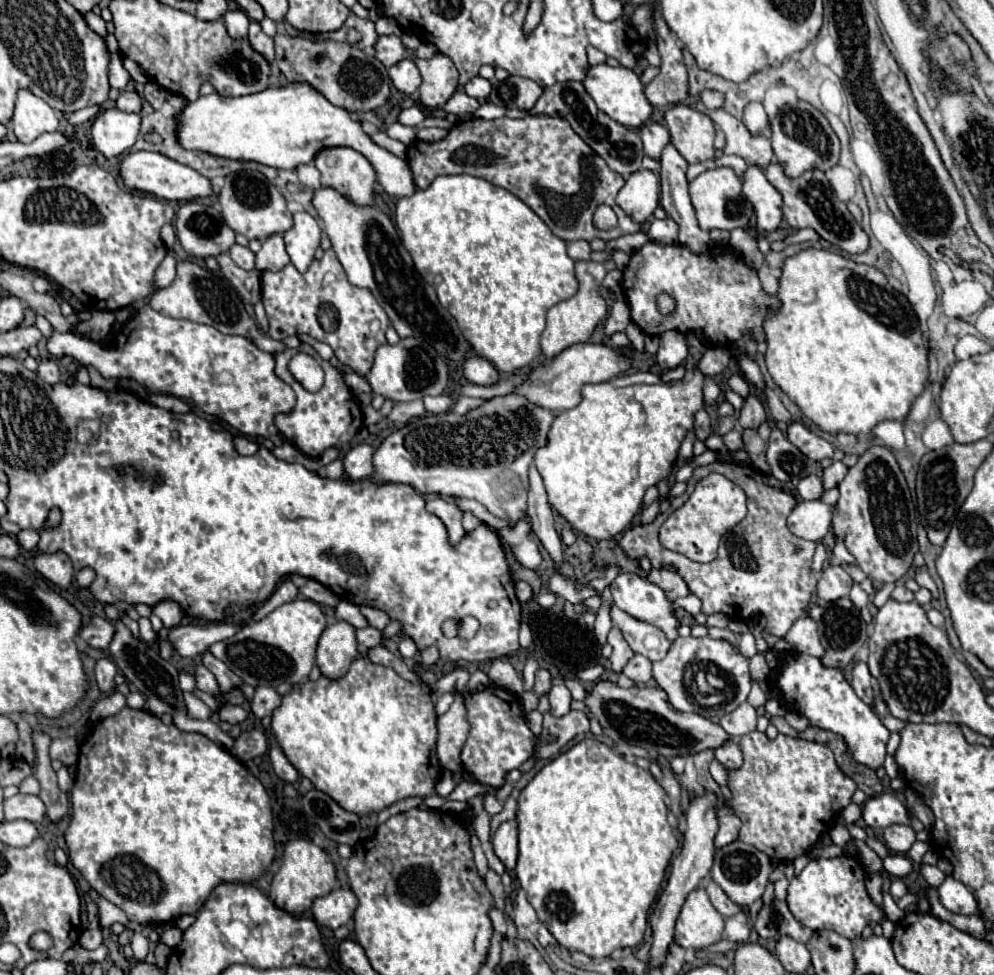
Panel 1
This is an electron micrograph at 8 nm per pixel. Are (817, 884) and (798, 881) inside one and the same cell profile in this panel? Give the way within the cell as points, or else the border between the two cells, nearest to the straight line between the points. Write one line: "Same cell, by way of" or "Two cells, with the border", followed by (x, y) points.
Same cell, by way of (795, 896)

